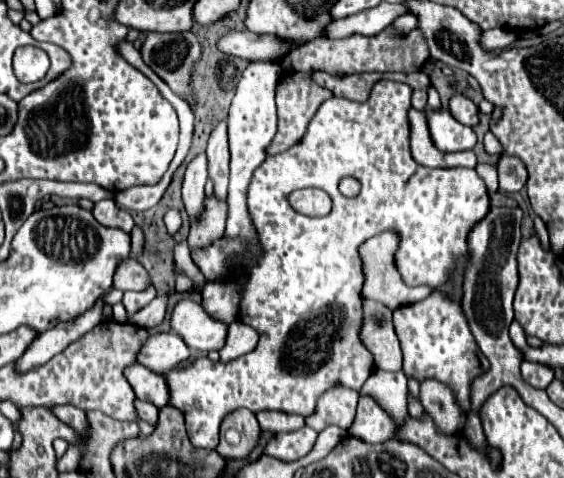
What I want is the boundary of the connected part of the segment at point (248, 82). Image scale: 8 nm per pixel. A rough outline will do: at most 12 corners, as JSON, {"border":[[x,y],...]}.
{"border":[[249,63],[229,109],[225,237],[249,237],[261,255],[245,203],[277,131],[279,63]]}

